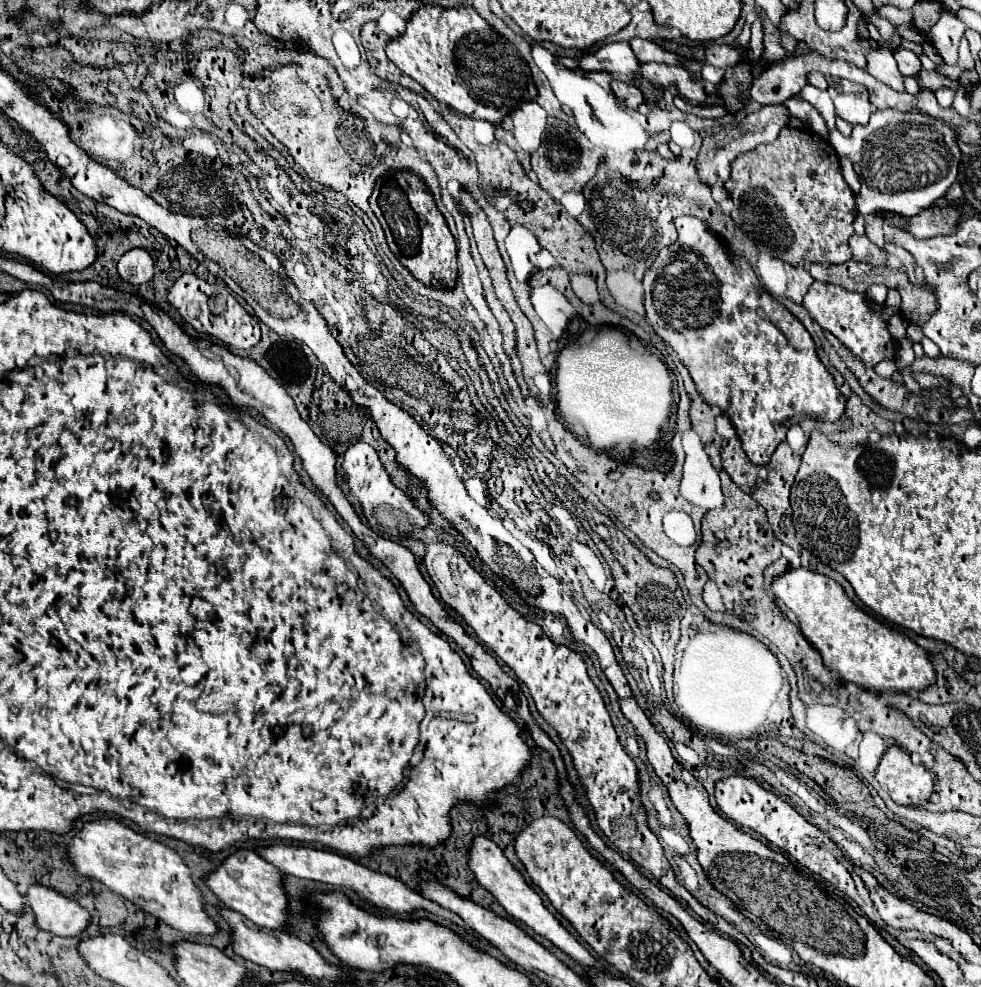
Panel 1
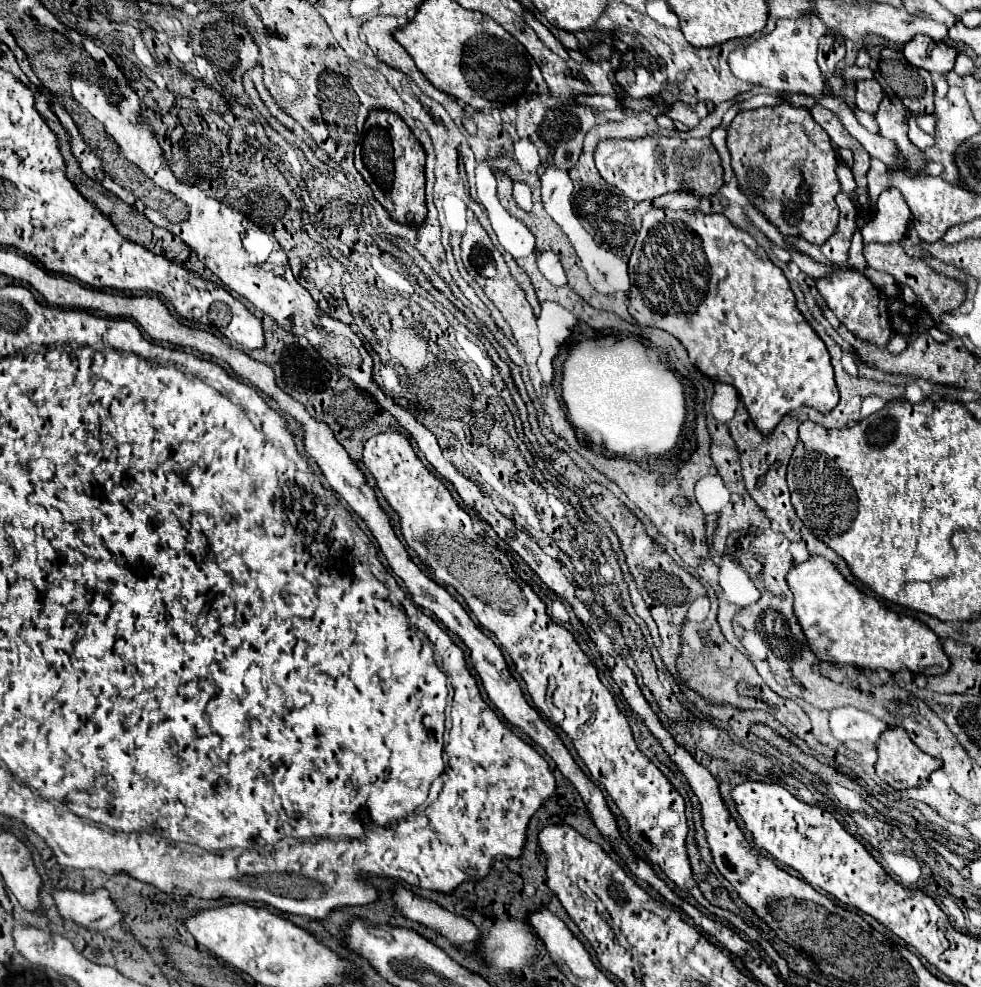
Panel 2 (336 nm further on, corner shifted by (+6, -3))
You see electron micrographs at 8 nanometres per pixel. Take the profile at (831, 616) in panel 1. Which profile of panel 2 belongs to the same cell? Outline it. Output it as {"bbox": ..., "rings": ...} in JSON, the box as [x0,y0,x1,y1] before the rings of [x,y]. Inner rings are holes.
{"bbox":[787,558,951,674],"rings":[[[809,558],[807,562],[793,566],[787,574],[787,584],[795,596],[795,604],[793,604],[795,618],[809,642],[811,652],[821,662],[855,666],[855,668],[873,670],[873,672],[887,670],[891,674],[897,674],[903,668],[907,668],[913,674],[925,674],[935,668],[941,668],[941,664],[943,664],[943,674],[947,674],[947,670],[951,666],[949,658],[945,656],[939,638],[925,624],[921,624],[909,616],[901,616],[893,610],[887,610],[875,598],[861,594],[853,584],[847,584],[847,580],[837,572],[837,568],[831,562],[827,562],[825,558]]]}

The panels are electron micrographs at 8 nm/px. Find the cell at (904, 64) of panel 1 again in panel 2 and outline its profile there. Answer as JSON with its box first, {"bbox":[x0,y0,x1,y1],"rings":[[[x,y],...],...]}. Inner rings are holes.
{"bbox":[903,36,957,74],"rings":[[[915,36],[911,42],[905,44],[903,54],[913,66],[919,66],[927,72],[945,74],[953,68],[957,50],[947,46],[945,42],[935,42],[927,36]]]}

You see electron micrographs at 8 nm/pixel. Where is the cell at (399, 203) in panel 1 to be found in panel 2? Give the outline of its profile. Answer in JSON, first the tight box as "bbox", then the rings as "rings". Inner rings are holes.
{"bbox":[355,110,425,226],"rings":[[[373,110],[365,122],[363,140],[355,148],[355,168],[371,186],[377,202],[399,224],[419,226],[425,222],[425,150],[397,114]]]}

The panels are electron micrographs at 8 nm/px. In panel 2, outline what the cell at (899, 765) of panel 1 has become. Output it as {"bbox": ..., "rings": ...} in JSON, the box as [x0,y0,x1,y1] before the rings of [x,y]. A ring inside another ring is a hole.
{"bbox":[875,728,943,790],"rings":[[[887,728],[879,742],[877,742],[877,752],[879,752],[879,760],[875,764],[875,770],[877,770],[877,776],[887,782],[889,786],[893,786],[895,790],[909,790],[909,788],[917,788],[923,780],[929,778],[931,772],[939,770],[943,764],[933,758],[933,756],[927,756],[925,752],[921,752],[909,738],[909,734],[903,730],[903,728]]]}

